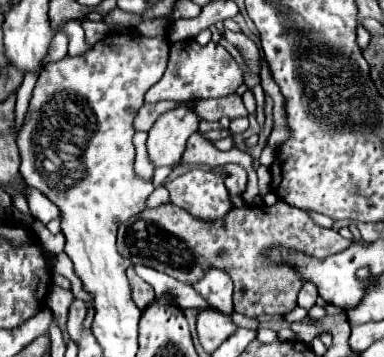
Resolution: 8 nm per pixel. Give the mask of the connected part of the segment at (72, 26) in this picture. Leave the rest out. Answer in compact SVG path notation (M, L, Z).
M69 20L65 22L59 32L67 34L69 38L69 54L71 56L77 56L77 54L83 54L89 46L85 44L85 30L83 30L83 22L81 20Z

